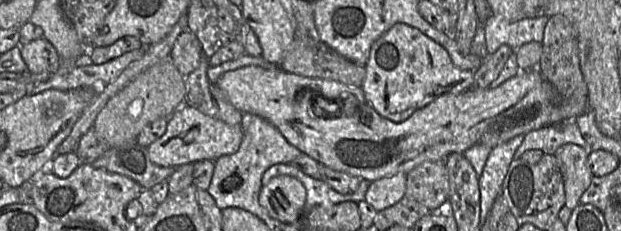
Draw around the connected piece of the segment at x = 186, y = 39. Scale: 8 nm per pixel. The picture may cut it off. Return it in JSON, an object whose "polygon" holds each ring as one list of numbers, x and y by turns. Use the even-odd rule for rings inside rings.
{"polygon":[[189,30,179,35,170,52,172,62,185,77,198,68,202,56,201,44]]}

